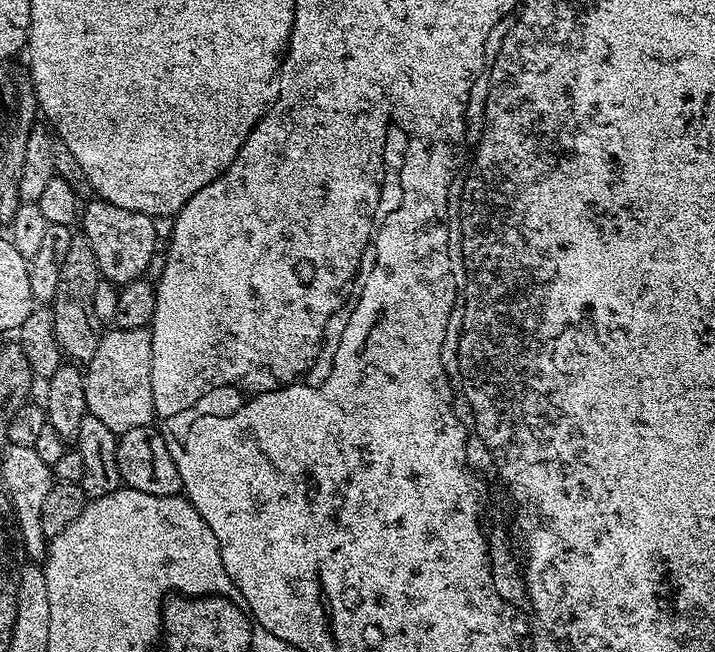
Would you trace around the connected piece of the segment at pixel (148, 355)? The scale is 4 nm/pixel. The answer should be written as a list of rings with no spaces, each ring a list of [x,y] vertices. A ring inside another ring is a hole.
[[[113,327],[112,332],[101,335],[93,358],[86,364],[84,393],[88,403],[88,415],[98,418],[105,426],[110,426],[114,433],[134,430],[134,426],[152,424],[154,420],[154,394],[150,382],[152,369],[152,333],[147,327],[140,329],[120,329]]]

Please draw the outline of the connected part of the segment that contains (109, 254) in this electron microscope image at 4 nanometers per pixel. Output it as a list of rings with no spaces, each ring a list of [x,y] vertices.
[[[92,198],[83,205],[82,224],[83,220],[82,235],[90,242],[90,250],[94,250],[97,268],[103,279],[123,286],[145,275],[144,271],[156,256],[157,221],[153,217],[134,210],[122,210],[122,206],[114,206],[114,202]]]

